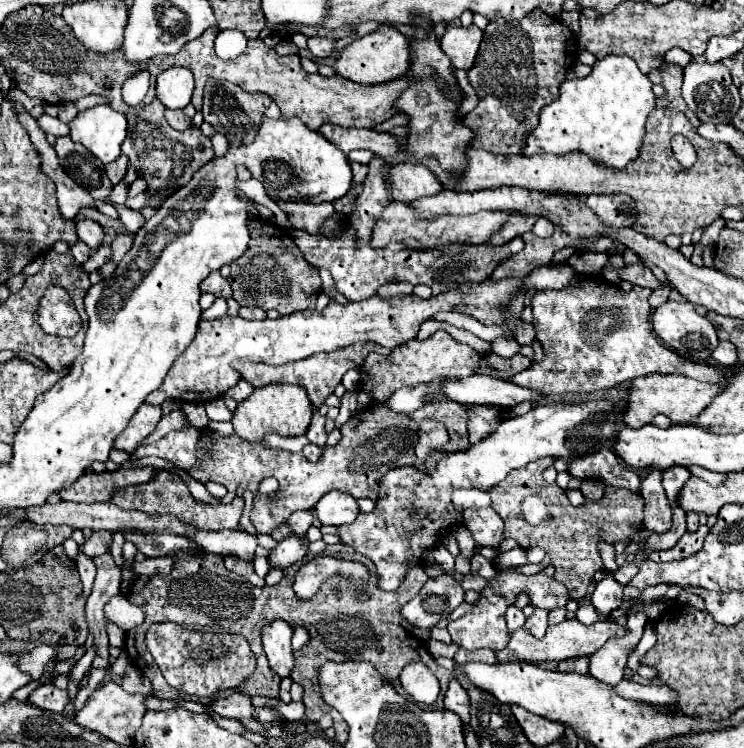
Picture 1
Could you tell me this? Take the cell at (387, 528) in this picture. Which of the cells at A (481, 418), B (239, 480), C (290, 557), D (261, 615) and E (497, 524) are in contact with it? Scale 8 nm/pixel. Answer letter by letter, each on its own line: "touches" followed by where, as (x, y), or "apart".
A: touches (488, 434)
B: touches (379, 483)
C: apart
D: touches (401, 583)
E: touches (462, 515)

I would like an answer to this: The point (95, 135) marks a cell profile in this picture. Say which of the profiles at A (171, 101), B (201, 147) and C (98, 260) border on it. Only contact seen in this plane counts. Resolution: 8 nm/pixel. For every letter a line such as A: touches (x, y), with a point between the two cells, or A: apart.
A: apart
B: touches (126, 132)
C: apart

